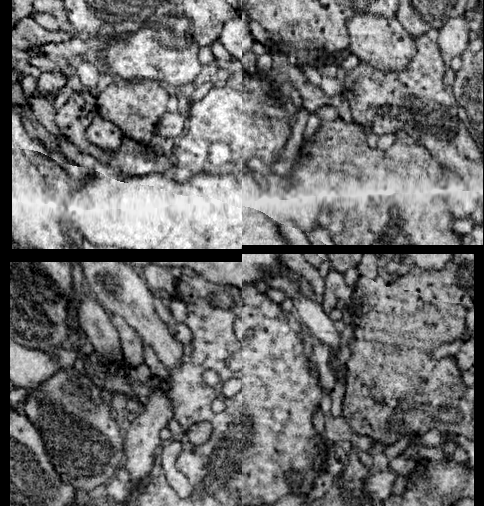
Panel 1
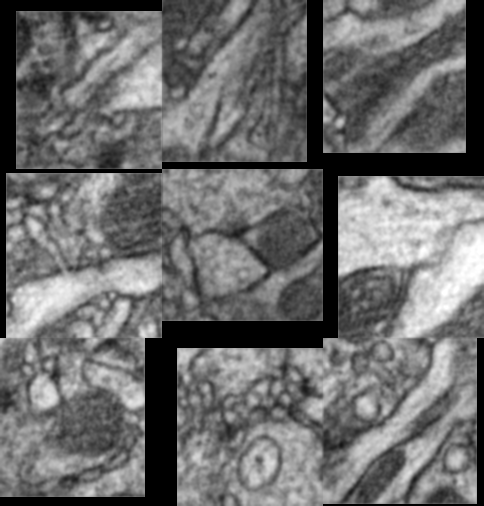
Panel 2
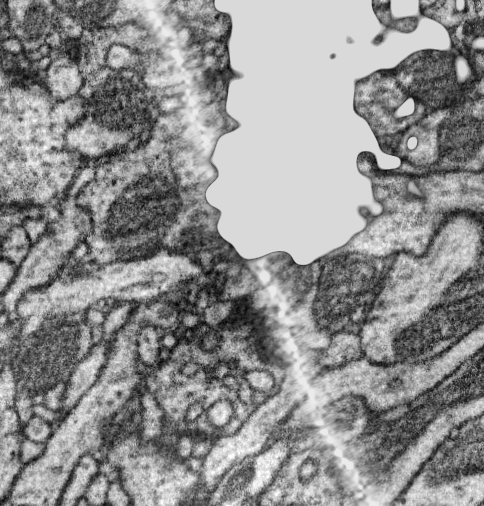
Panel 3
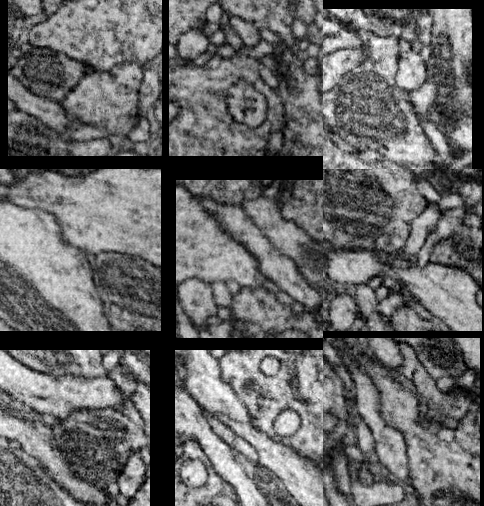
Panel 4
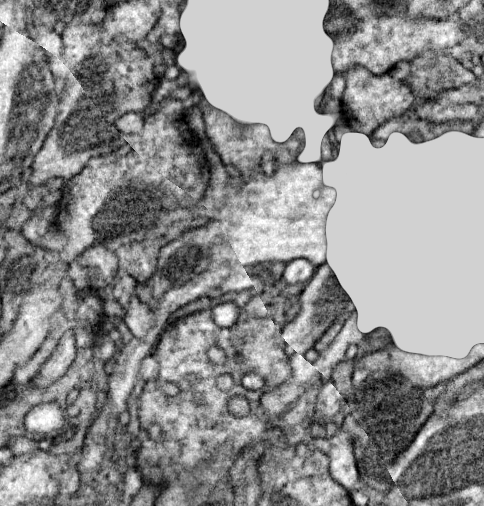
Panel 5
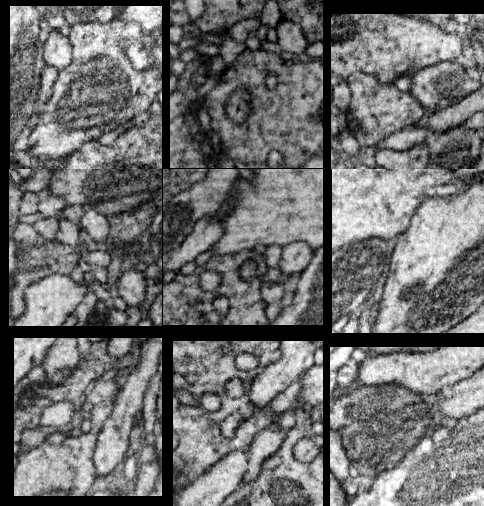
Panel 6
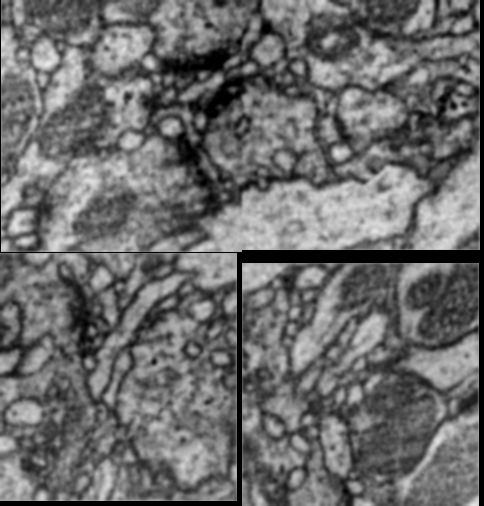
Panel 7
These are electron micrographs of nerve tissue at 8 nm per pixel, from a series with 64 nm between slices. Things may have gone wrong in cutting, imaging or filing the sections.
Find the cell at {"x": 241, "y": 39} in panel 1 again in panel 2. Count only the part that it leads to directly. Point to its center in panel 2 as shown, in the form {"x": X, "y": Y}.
{"x": 319, "y": 409}

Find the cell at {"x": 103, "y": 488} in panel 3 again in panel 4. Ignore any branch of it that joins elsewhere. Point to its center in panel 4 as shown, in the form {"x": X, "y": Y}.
{"x": 365, "y": 497}

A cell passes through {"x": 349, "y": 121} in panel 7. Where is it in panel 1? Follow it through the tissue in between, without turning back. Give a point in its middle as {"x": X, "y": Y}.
{"x": 135, "y": 107}

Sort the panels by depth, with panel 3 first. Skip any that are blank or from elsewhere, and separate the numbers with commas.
3, 2, 4, 6, 5, 7, 1

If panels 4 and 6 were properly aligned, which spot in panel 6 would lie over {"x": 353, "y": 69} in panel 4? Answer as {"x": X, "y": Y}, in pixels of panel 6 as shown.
{"x": 116, "y": 52}

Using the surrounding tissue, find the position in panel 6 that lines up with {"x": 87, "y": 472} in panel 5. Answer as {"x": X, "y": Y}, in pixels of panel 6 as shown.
{"x": 102, "y": 466}

